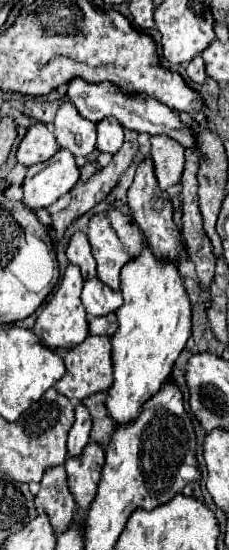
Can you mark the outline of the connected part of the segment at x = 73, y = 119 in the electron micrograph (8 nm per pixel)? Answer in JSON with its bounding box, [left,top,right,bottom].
[54,101,96,157]

